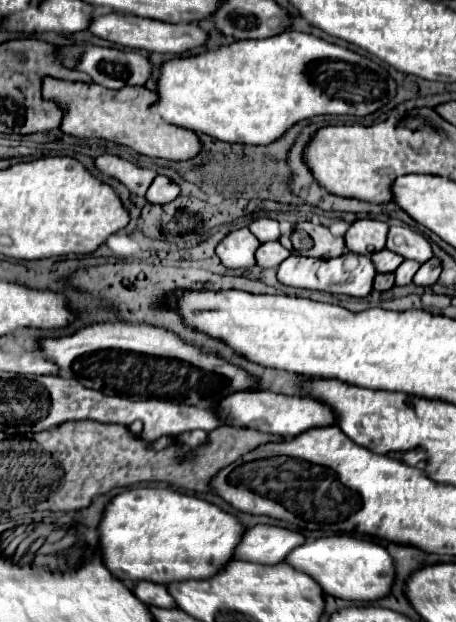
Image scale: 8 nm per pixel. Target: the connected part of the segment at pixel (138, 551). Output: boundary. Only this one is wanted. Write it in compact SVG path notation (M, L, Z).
M132 488L116 494L106 504L98 530L102 560L112 576L122 582L150 580L156 584L168 584L176 580L206 580L214 576L222 564L232 560L234 544L238 544L238 536L242 536L244 526L232 514L202 498L188 496L172 488Z

